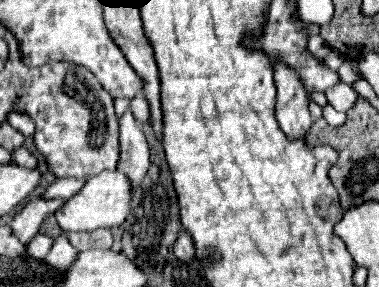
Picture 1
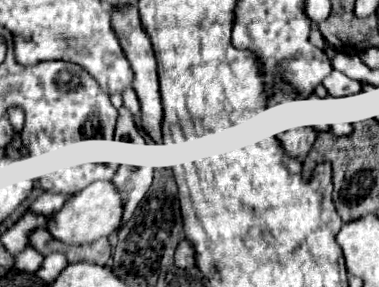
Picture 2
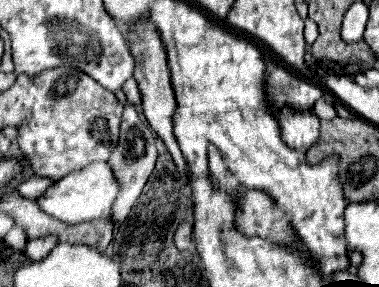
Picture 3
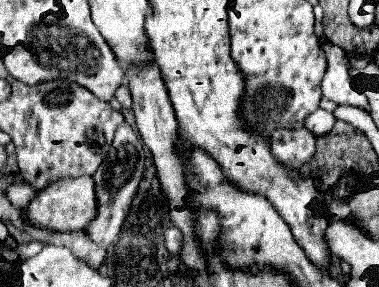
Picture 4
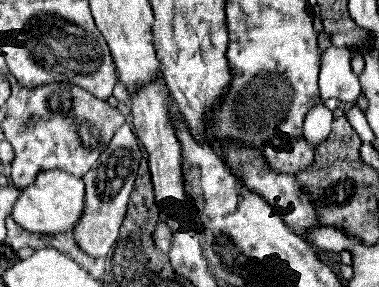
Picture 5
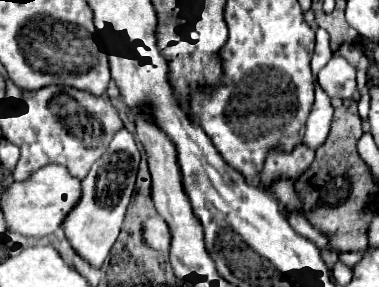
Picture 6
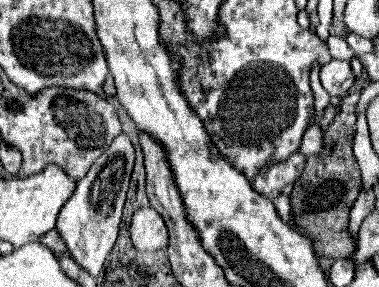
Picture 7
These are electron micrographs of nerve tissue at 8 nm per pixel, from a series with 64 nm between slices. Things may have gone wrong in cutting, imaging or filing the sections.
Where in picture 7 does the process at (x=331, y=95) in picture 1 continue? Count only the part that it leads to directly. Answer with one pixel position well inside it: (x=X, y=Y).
(x=337, y=77)

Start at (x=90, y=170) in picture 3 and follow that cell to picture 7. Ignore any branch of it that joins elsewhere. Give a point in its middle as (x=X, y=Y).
(x=24, y=209)

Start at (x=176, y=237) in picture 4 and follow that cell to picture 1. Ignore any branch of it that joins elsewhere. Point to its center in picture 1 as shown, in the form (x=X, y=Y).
(x=184, y=250)

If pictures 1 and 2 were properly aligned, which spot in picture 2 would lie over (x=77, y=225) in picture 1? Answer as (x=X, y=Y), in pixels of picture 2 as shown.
(x=77, y=239)

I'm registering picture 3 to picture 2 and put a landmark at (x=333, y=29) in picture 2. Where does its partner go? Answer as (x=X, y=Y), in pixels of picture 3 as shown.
(x=324, y=52)

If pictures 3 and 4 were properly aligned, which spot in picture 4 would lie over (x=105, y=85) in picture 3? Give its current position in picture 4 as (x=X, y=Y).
(x=102, y=94)

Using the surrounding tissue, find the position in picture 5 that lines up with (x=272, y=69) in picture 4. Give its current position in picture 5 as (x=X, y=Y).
(x=270, y=68)

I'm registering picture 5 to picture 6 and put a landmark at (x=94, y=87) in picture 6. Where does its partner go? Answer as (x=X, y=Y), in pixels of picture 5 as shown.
(x=96, y=87)

